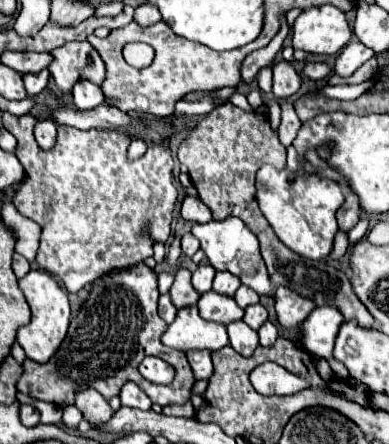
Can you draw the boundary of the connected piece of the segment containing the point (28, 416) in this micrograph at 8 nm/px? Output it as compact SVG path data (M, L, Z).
M21 405L19 407L19 419L25 427L35 427L39 423L39 411L33 405Z

